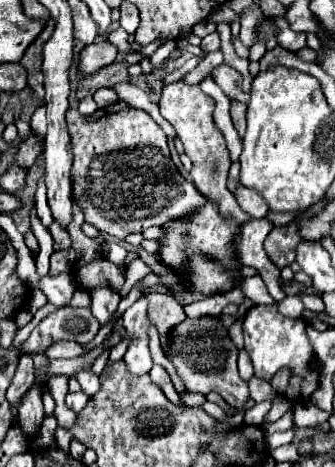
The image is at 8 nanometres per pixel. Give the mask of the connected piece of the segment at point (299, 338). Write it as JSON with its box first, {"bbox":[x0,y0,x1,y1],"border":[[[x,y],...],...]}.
{"bbox":[243,304,319,400],"border":[[[277,304],[253,306],[243,318],[243,334],[245,334],[245,350],[253,362],[253,370],[257,378],[269,380],[279,368],[287,366],[295,370],[295,396],[299,400],[311,398],[311,394],[319,388],[319,372],[311,366],[315,362],[315,352],[305,334],[307,322],[303,318],[285,318],[277,312]]]}

